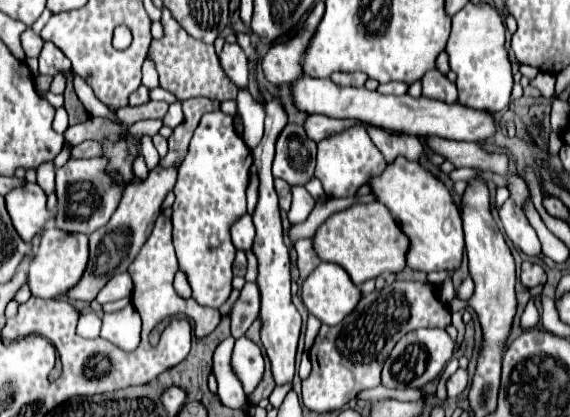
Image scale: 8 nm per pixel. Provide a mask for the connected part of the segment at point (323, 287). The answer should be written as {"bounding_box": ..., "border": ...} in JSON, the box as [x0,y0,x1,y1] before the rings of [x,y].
{"bounding_box":[302,264,360,324],"border":[[[318,264],[302,282],[302,302],[324,324],[338,324],[360,300],[360,290],[338,264]]]}

